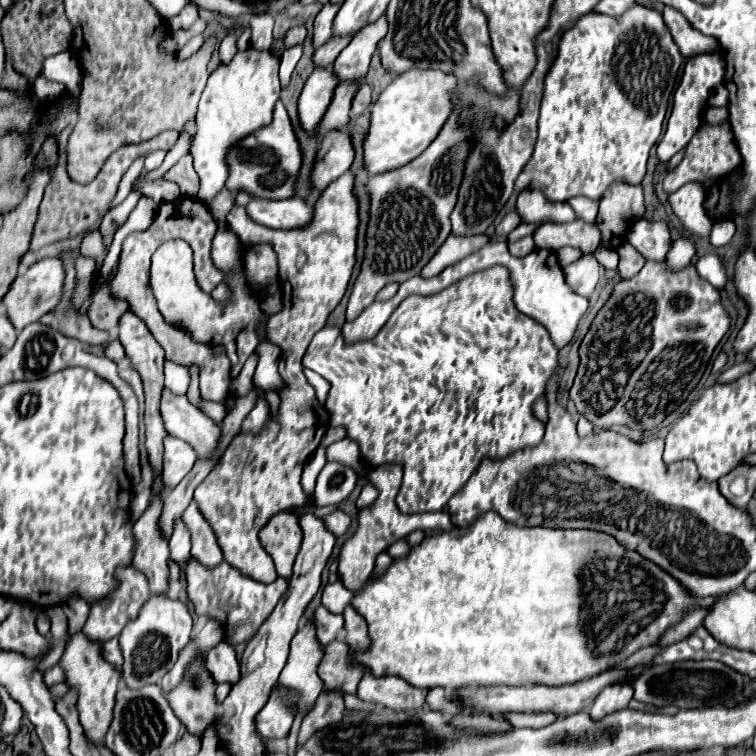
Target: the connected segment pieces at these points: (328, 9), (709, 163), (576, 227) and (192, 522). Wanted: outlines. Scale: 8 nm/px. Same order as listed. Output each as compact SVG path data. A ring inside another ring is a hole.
M328 2L314 20L314 46L322 46L328 38L332 38L332 22L340 4Z
M728 122L726 124L720 124L720 126L700 128L698 134L688 144L684 160L674 170L666 172L664 182L662 182L662 188L668 190L668 192L672 192L672 190L678 190L680 186L684 186L686 182L692 182L692 180L708 182L708 180L720 178L720 176L732 172L740 162L742 162L742 158L740 158L736 146L732 142L732 130L730 130L730 124Z
M584 220L570 222L570 224L540 224L534 234L536 248L558 250L560 246L574 246L582 252L594 252L600 246L600 232L596 224L588 224Z
M192 500L190 506L184 510L182 514L190 534L192 534L192 556L198 558L202 564L206 566L216 566L222 560L222 550L216 542L214 532L210 530L212 526L208 524L208 520L200 514L196 502Z

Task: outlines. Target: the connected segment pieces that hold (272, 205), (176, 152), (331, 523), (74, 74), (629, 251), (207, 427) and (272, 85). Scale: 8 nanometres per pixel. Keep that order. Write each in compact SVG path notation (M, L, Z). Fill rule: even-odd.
M252 198L246 204L248 216L262 226L276 228L276 230L290 230L306 226L312 218L312 208L304 204L300 198L288 198L288 200L262 200Z
M181 134L176 141L175 145L167 152L163 164L157 171L145 173L148 180L161 179L164 174L176 164L184 155L189 152L190 140L187 134Z
M334 510L332 514L324 516L322 520L324 520L324 524L328 526L328 530L330 530L332 534L336 534L336 536L342 536L342 534L348 530L348 526L350 526L350 518L348 518L344 512L340 512L340 510Z
M68 50L46 58L44 64L42 64L40 76L48 78L52 82L60 82L60 84L68 86L68 90L74 96L78 96L80 90L82 90L82 72L80 72L78 60L74 56L70 56Z
M624 242L622 246L616 248L616 252L620 254L620 264L618 264L618 272L622 278L632 278L634 274L640 272L644 260L642 254L628 242Z
M164 388L160 398L160 416L168 434L188 442L198 456L210 456L218 442L220 426L190 404L188 396Z
M248 48L244 52L236 52L236 56L228 64L218 66L210 74L198 104L196 136L190 148L194 156L194 168L200 176L200 192L198 192L200 202L210 204L214 196L224 188L224 182L228 178L228 166L226 166L228 148L236 140L270 124L274 104L280 98L278 68L280 58L272 50Z

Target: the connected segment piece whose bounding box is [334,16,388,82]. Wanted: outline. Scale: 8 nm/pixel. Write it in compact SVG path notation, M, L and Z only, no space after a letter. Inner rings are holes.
M386 16L378 18L374 24L368 24L362 28L352 42L340 52L340 58L334 62L334 74L338 82L344 82L344 78L364 78L372 60L372 54L376 50L376 44L380 38L384 38L388 32Z

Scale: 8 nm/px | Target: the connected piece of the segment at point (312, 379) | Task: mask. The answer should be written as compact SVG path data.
M304 368L304 374L306 374L306 378L308 378L308 382L314 386L314 390L316 390L316 396L318 396L318 400L320 400L320 404L324 404L324 400L326 400L326 394L328 394L328 390L330 390L330 384L320 376L320 374L316 374L314 370L308 370L308 368Z

